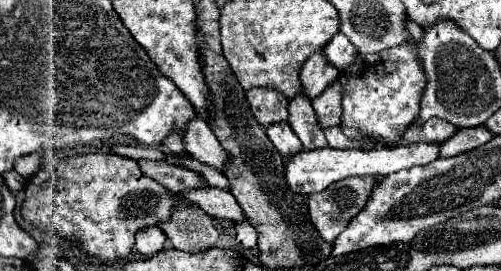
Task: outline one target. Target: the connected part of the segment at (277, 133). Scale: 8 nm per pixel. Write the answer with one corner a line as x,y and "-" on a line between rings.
287,122
281,124
271,124
267,128
267,136
271,138
271,142
275,144
275,148
279,150
279,154
283,158
287,156
295,156
303,150
303,144
299,144
299,138
293,134
291,126

